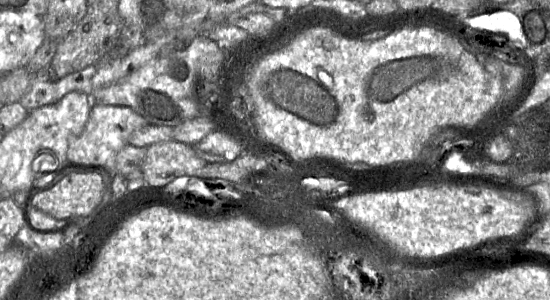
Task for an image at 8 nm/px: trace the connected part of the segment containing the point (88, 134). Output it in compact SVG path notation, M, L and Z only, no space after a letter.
M93 104L83 132L68 146L67 159L82 165L113 168L117 154L128 144L131 134L148 124L129 107Z

